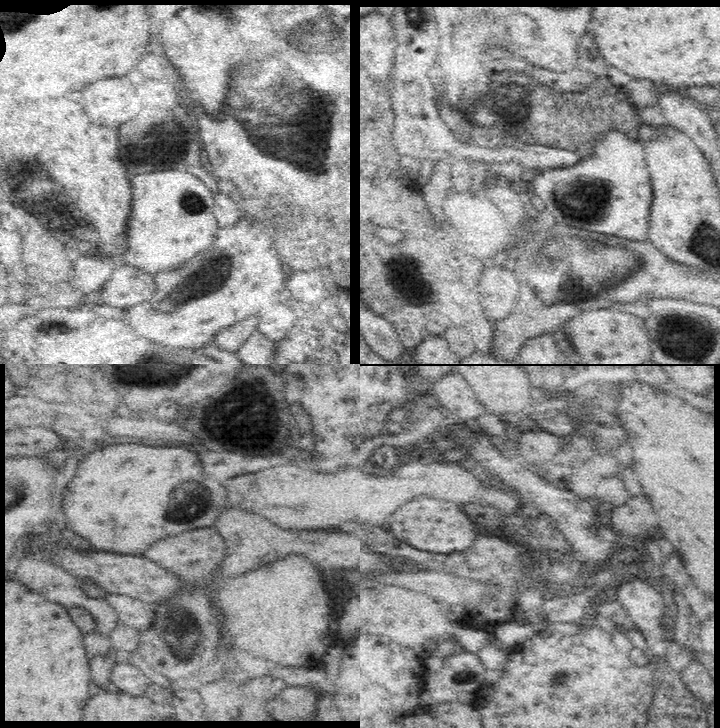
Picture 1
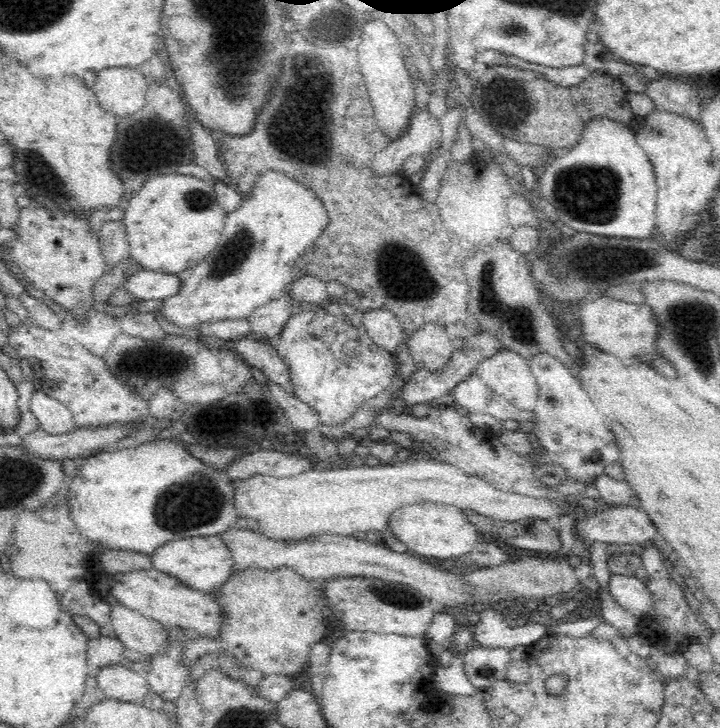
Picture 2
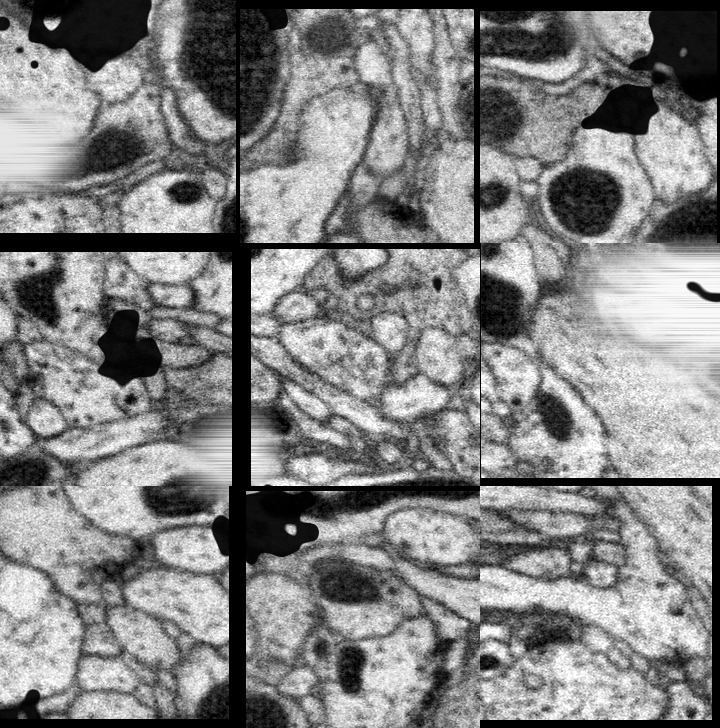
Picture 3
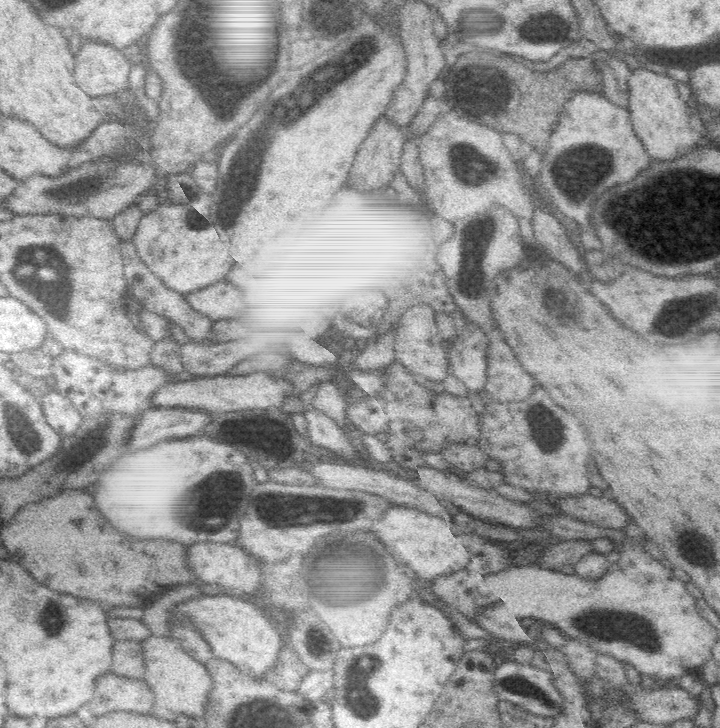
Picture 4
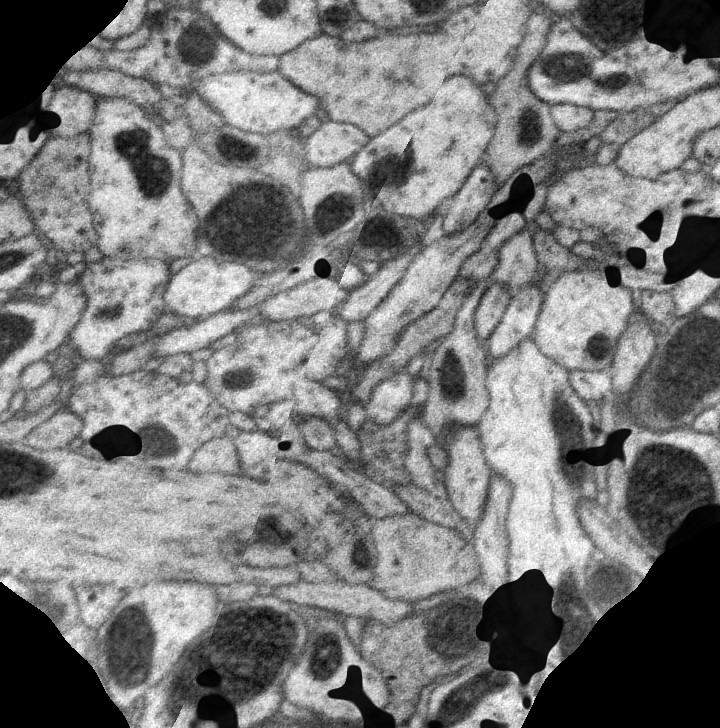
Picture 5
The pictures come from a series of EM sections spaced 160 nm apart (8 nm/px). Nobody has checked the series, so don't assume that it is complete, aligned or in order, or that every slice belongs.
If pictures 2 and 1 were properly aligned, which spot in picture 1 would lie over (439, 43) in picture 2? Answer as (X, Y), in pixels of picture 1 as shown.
(438, 49)

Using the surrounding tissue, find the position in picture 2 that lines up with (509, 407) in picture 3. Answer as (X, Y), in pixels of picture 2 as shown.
(508, 415)

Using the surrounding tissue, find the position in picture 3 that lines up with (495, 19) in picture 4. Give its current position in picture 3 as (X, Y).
(500, 41)

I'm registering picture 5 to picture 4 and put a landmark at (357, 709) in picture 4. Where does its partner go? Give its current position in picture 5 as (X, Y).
(136, 123)

